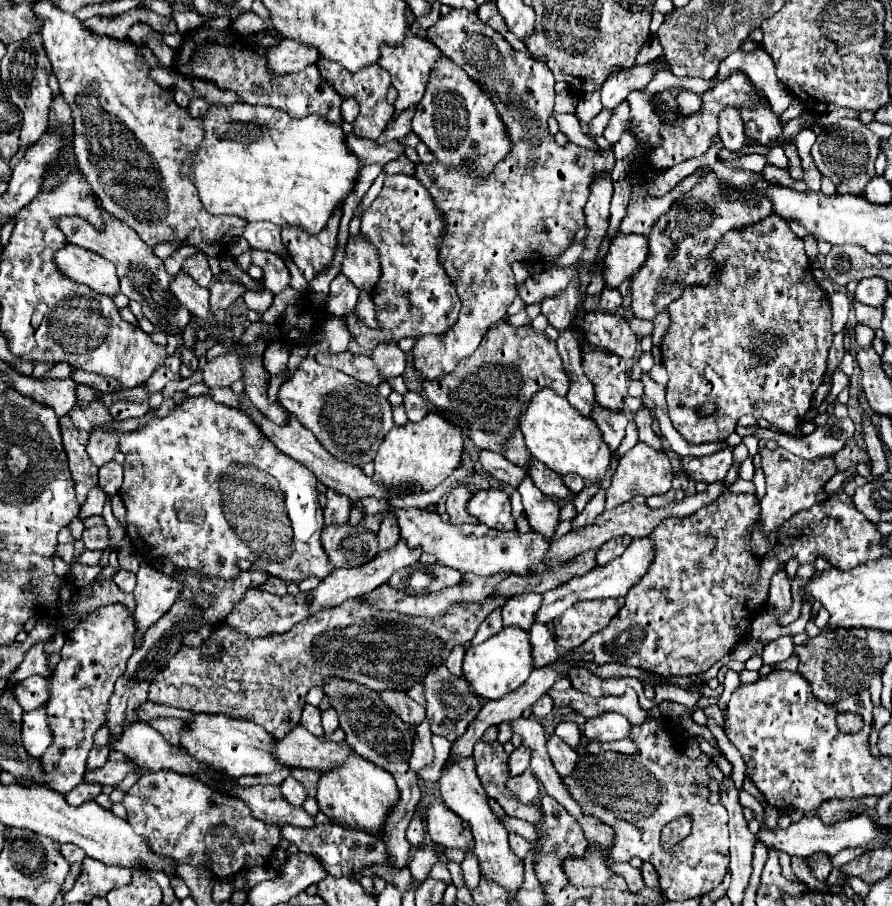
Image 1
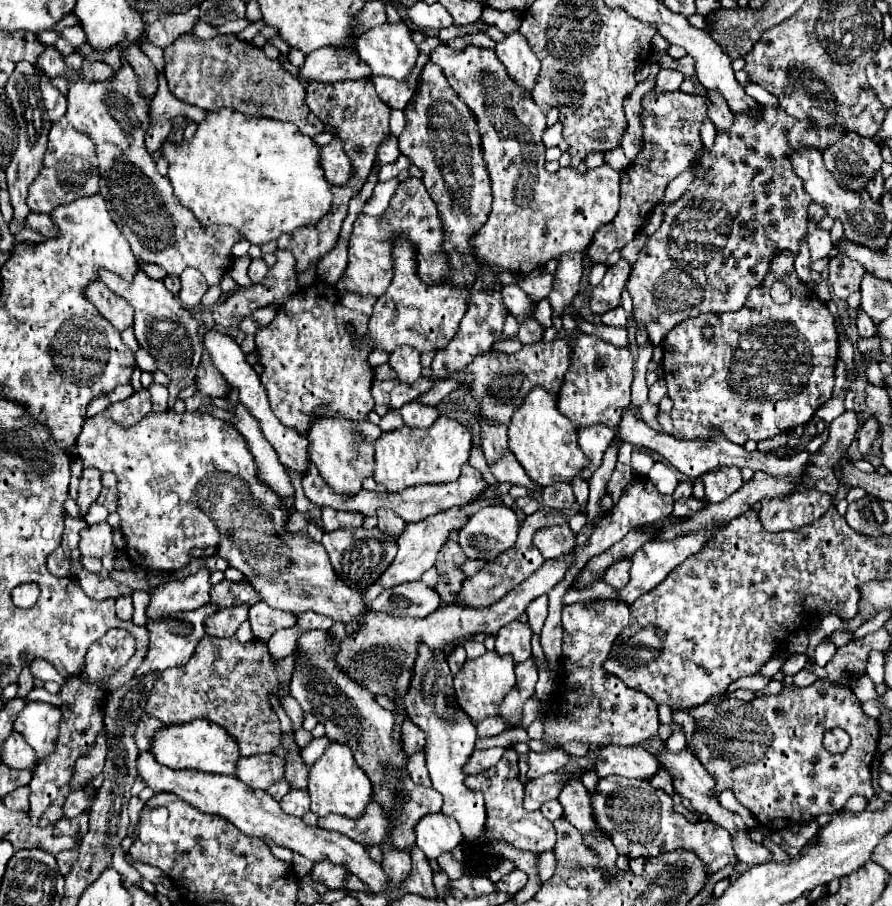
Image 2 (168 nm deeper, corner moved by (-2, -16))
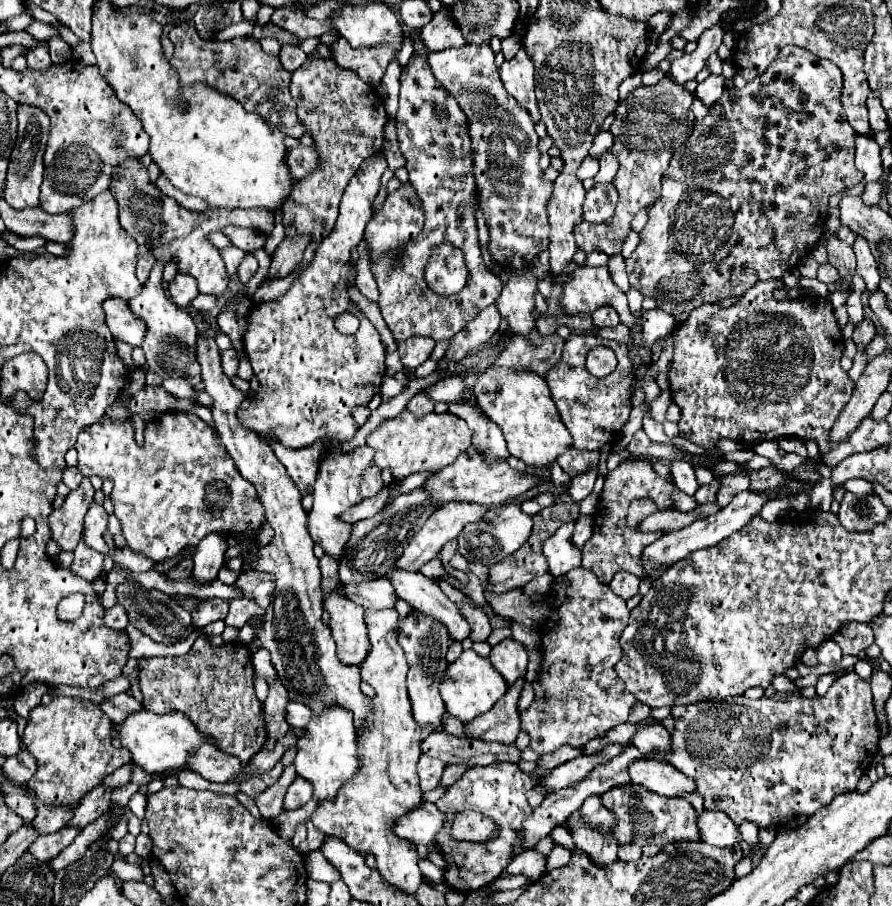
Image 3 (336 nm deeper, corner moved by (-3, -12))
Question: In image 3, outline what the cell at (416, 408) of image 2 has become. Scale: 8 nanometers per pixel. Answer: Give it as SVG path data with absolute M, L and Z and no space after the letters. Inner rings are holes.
M416 394L416 396L408 402L406 410L408 410L410 414L414 414L414 416L422 418L422 416L426 416L426 414L434 412L434 402L432 402L428 396L418 396L418 394Z

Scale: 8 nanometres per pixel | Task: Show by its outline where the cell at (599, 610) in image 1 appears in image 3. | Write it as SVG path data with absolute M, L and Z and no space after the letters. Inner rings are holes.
M574 568L566 574L570 586L568 586L568 598L562 606L554 608L542 636L542 666L538 680L532 682L536 698L530 704L528 710L520 714L522 730L530 734L530 748L538 754L550 754L558 750L560 746L568 744L572 748L582 748L588 740L606 736L614 726L628 722L628 716L632 708L638 704L636 696L626 690L620 676L614 672L614 664L622 658L620 648L620 634L628 624L630 610L626 608L626 602L616 596L608 584L602 584L594 572L586 568Z

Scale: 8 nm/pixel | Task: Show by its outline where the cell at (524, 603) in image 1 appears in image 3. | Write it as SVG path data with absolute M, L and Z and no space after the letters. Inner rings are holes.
M506 638L500 644L492 646L490 662L506 678L508 684L514 684L520 676L526 674L528 652L524 644L516 642L514 638Z

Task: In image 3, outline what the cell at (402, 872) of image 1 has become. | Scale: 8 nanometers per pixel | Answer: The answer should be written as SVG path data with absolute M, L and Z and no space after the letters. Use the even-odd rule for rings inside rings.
M310 852L306 856L306 872L312 880L318 880L318 882L338 882L342 876L340 872L320 854L320 852Z

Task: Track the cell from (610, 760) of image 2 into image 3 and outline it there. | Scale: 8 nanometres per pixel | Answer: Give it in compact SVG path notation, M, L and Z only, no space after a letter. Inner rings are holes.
M632 760L628 764L628 774L632 784L650 788L652 792L658 792L662 796L680 796L682 792L690 794L696 790L694 780L676 770L672 764L660 760Z

